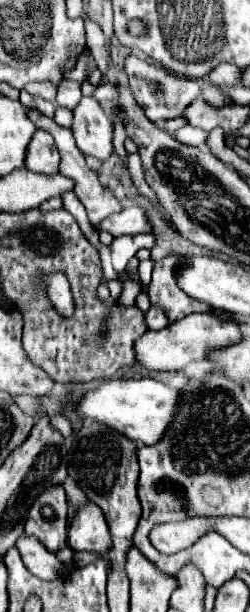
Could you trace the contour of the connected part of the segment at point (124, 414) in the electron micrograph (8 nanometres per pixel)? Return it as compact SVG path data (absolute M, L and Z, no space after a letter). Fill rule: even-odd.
M110 378L100 382L94 392L86 394L86 398L80 402L78 414L84 418L96 418L98 422L116 428L132 442L152 446L160 442L160 436L164 436L168 424L172 424L176 418L176 412L180 410L180 398L180 390L152 378Z

